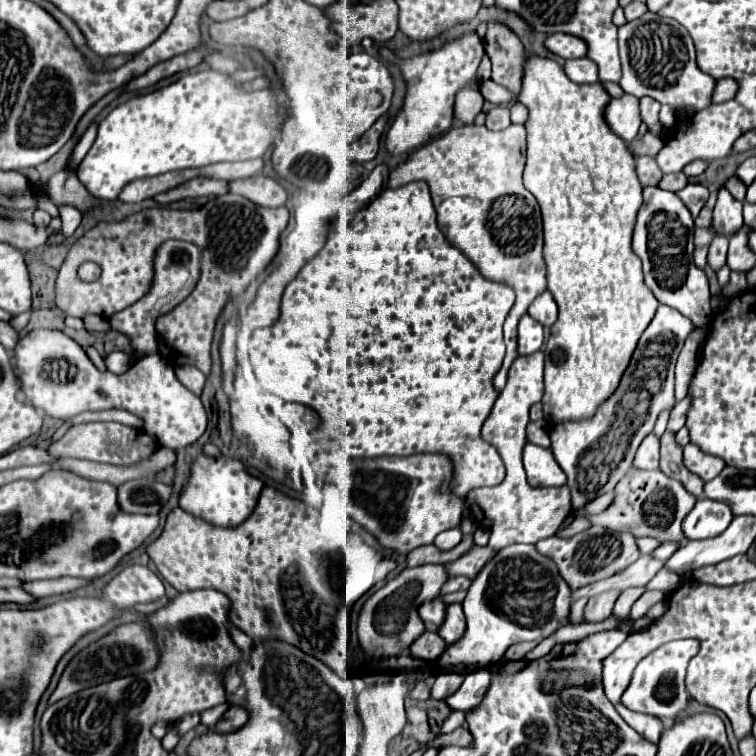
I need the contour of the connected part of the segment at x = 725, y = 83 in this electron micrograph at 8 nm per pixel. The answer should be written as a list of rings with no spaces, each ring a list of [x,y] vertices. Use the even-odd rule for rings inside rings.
[[[724,78],[716,84],[716,90],[712,94],[712,102],[718,104],[718,102],[724,102],[724,100],[730,100],[734,94],[738,92],[738,86],[736,86],[736,80],[732,78]]]

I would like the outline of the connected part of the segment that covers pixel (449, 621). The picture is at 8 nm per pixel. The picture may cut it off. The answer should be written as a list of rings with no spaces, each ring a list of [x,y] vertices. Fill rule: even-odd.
[[[448,604],[446,620],[440,626],[438,634],[444,638],[446,644],[454,644],[466,632],[466,618],[462,612],[462,604]]]

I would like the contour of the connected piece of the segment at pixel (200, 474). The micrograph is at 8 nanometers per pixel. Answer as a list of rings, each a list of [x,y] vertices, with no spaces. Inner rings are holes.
[[[198,454],[190,466],[190,476],[180,494],[180,508],[216,526],[238,526],[248,518],[248,514],[252,514],[262,486],[262,480],[250,476],[240,460]]]

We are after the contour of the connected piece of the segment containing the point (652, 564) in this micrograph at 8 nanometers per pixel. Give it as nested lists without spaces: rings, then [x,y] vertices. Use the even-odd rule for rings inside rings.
[[[640,556],[632,566],[628,566],[624,572],[618,572],[616,576],[610,576],[606,580],[600,580],[596,584],[590,584],[578,592],[572,594],[574,596],[588,596],[592,592],[606,592],[606,590],[628,590],[632,586],[646,586],[662,568],[664,568],[664,560],[656,560],[652,556]]]

